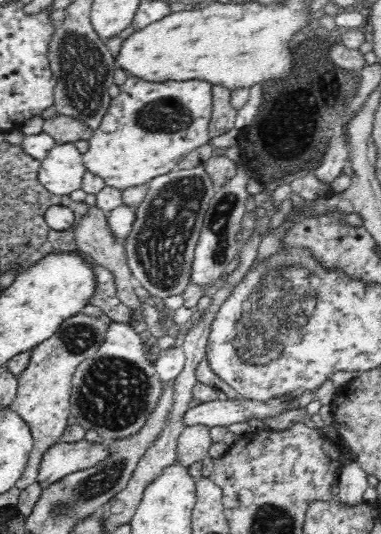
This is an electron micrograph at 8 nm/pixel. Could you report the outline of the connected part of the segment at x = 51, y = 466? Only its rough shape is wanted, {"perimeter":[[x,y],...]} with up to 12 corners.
{"perimeter":[[57,441],[43,454],[37,482],[47,489],[97,465],[105,442]]}

